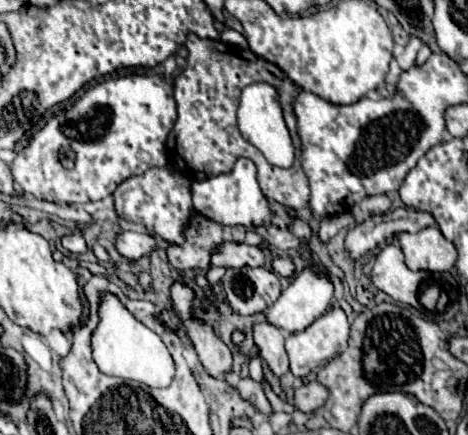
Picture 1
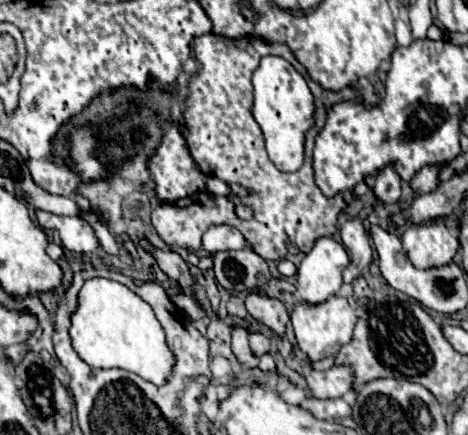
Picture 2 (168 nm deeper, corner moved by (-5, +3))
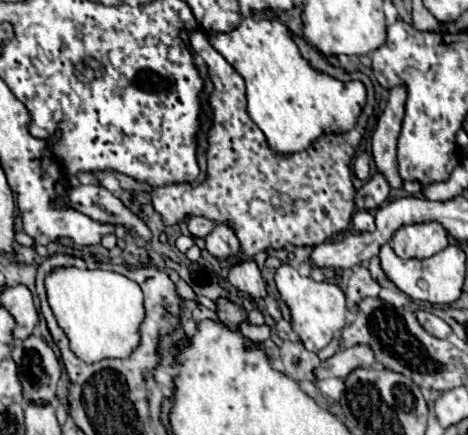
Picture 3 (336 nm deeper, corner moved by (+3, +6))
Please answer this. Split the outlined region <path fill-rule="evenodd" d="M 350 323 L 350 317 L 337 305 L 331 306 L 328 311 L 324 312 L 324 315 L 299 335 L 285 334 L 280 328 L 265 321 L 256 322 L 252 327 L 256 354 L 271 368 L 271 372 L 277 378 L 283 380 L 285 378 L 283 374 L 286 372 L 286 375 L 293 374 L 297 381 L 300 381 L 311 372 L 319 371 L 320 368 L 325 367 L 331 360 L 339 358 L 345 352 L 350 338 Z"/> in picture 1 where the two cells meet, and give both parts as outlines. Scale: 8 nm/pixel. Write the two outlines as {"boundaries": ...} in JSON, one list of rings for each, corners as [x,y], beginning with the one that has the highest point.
{"boundaries":[[[[333,305],[299,335],[286,334],[284,345],[290,361],[290,376],[293,374],[297,381],[300,381],[311,372],[325,367],[331,360],[339,358],[348,347],[350,323],[350,317],[346,315],[346,312],[339,306]]],[[[256,322],[253,328],[256,354],[277,378],[283,380],[290,371],[290,361],[285,351],[286,334],[268,322]]]]}

